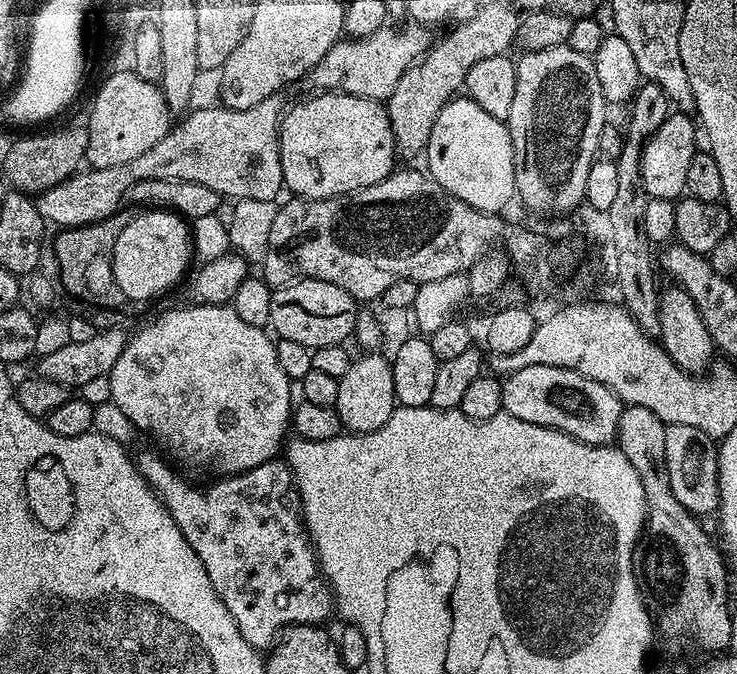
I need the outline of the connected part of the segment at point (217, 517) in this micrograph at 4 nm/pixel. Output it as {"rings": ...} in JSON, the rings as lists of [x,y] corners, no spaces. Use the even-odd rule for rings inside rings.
{"rings":[[[153,451],[135,453],[136,468],[142,474],[142,478],[152,488],[153,494],[166,506],[166,510],[174,518],[178,530],[182,530],[182,534],[186,538],[186,542],[190,542],[194,554],[198,554],[202,566],[206,566],[206,575],[210,578],[210,586],[214,586],[218,598],[222,598],[222,606],[226,606],[226,610],[230,610],[230,618],[234,618],[242,638],[246,638],[246,642],[250,642],[252,648],[257,650],[267,649],[276,643],[280,633],[284,629],[289,628],[291,624],[315,624],[320,626],[325,623],[324,619],[328,615],[330,617],[333,615],[334,601],[332,599],[332,590],[328,587],[328,581],[324,579],[320,571],[320,564],[316,561],[316,550],[312,547],[308,533],[304,530],[304,518],[300,510],[300,494],[296,491],[296,482],[292,479],[292,472],[288,469],[287,463],[273,458],[245,472],[213,479],[211,482],[205,483],[208,484],[205,488],[199,488],[198,485],[191,484],[193,482],[191,479],[181,475],[159,451]]]}

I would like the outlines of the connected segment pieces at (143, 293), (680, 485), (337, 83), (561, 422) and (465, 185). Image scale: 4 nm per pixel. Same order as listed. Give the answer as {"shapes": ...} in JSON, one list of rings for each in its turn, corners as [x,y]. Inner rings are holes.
{"shapes":[[[[171,210],[137,211],[126,226],[126,230],[118,234],[118,242],[114,242],[112,255],[114,278],[118,286],[122,286],[125,301],[148,300],[151,296],[160,296],[167,288],[174,287],[183,278],[184,271],[188,268],[188,254],[190,256],[190,228],[185,217]]],[[[669,424],[666,432],[666,456],[664,472],[670,480],[670,490],[674,490],[674,498],[682,502],[687,512],[697,518],[705,518],[718,508],[718,444],[713,437],[702,434],[695,426],[678,426]]],[[[405,23],[405,28],[385,26],[366,38],[342,38],[310,73],[310,81],[320,92],[341,92],[367,100],[387,101],[388,95],[398,86],[398,78],[412,64],[421,60],[434,43],[433,29],[423,24]]],[[[526,366],[522,370],[512,372],[502,380],[502,409],[514,418],[522,418],[522,422],[534,422],[538,426],[553,428],[572,436],[584,444],[611,445],[616,438],[616,427],[620,417],[622,401],[602,382],[594,382],[574,370],[566,370],[558,366]]],[[[454,98],[446,106],[442,106],[442,110],[438,114],[438,118],[434,118],[434,126],[430,130],[426,149],[427,156],[427,175],[436,180],[438,186],[442,186],[454,198],[474,206],[480,212],[503,213],[503,208],[516,196],[512,139],[508,133],[508,125],[505,121],[486,114],[486,110],[482,110],[482,106],[478,106],[478,102],[467,98]]]]}

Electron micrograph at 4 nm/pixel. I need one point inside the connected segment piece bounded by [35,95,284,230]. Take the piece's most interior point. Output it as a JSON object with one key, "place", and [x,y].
{"place":[236,152]}

